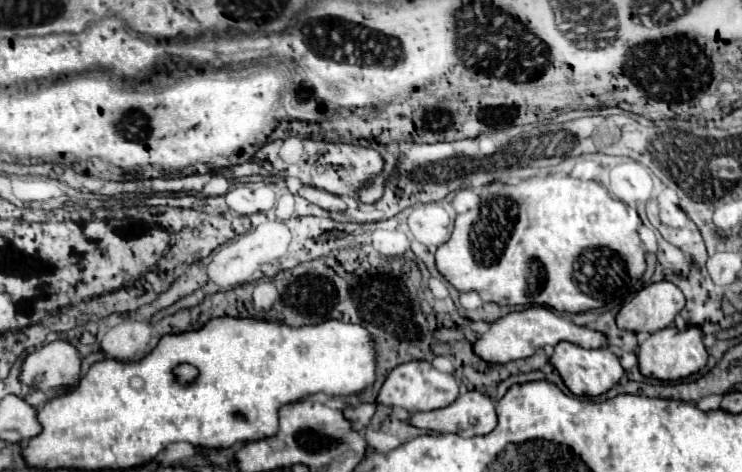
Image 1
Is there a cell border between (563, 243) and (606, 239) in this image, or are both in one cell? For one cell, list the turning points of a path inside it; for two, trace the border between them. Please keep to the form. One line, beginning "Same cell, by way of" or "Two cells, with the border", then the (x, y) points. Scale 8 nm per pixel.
Same cell, by way of (571, 248), (604, 239)

